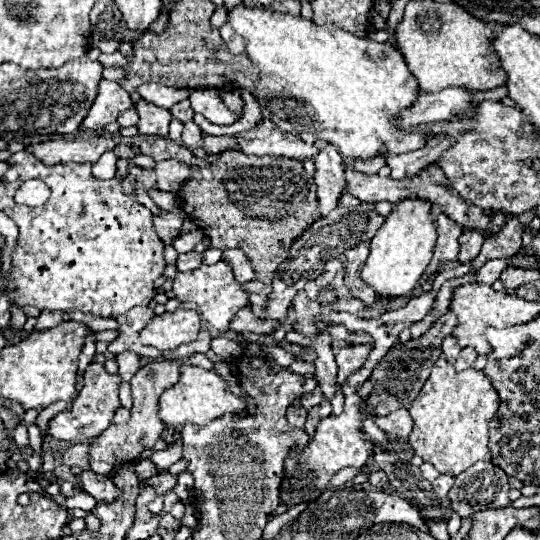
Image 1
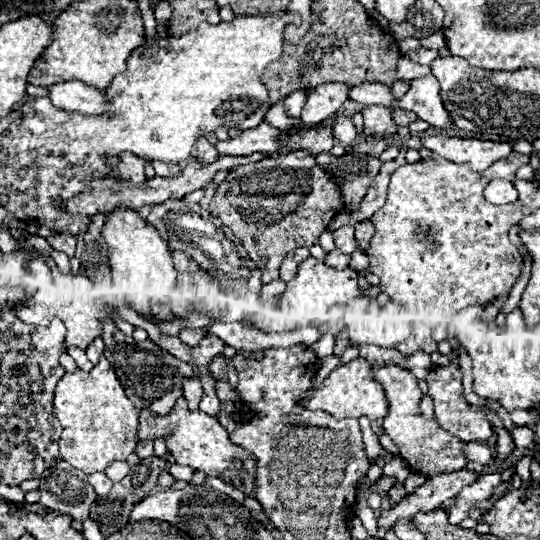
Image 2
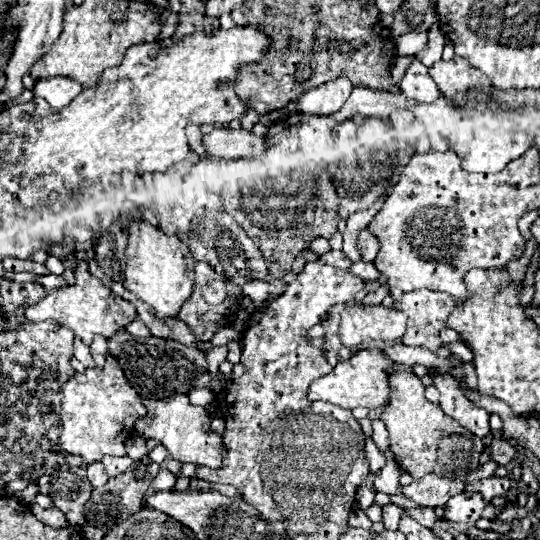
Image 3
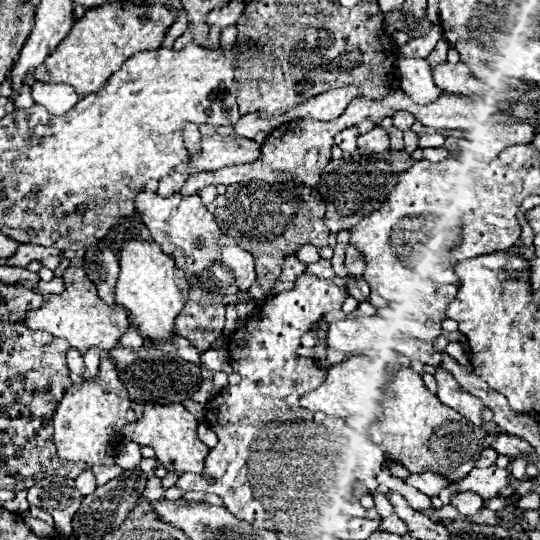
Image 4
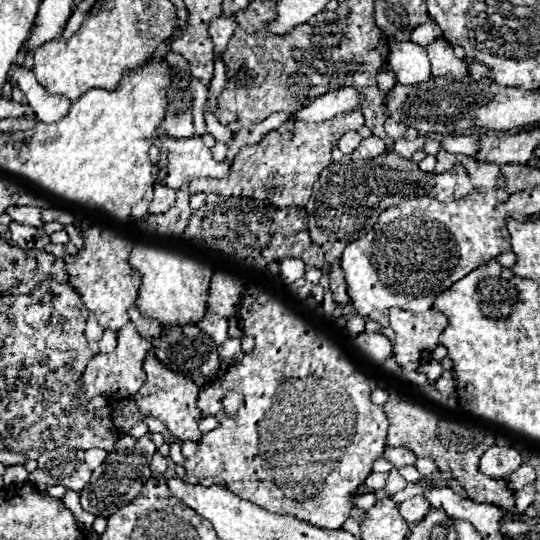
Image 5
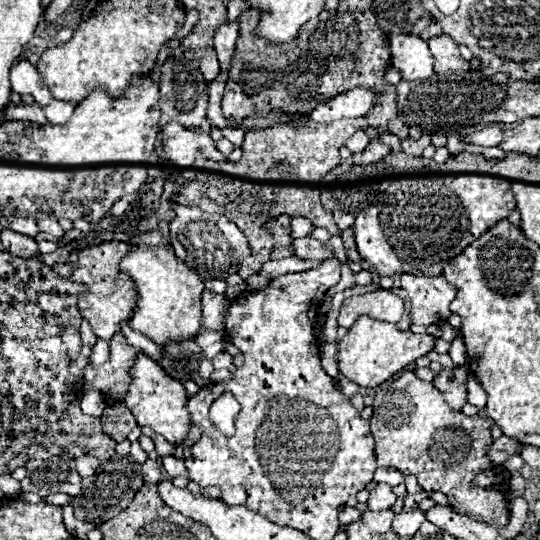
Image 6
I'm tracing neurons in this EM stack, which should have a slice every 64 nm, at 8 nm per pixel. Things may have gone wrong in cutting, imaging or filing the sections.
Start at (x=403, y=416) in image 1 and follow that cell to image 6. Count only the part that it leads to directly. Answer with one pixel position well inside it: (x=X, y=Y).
(x=159, y=402)

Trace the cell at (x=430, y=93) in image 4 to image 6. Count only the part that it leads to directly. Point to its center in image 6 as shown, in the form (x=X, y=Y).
(x=410, y=55)

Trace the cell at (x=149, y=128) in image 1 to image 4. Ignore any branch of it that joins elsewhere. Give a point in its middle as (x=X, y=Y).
(x=377, y=141)

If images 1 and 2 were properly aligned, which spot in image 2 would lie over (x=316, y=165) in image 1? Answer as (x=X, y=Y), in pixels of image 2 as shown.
(x=217, y=164)

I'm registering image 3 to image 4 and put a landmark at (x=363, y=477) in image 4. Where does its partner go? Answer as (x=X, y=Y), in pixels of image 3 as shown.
(x=369, y=486)

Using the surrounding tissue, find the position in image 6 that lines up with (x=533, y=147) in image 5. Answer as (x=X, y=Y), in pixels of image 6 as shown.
(x=539, y=142)

